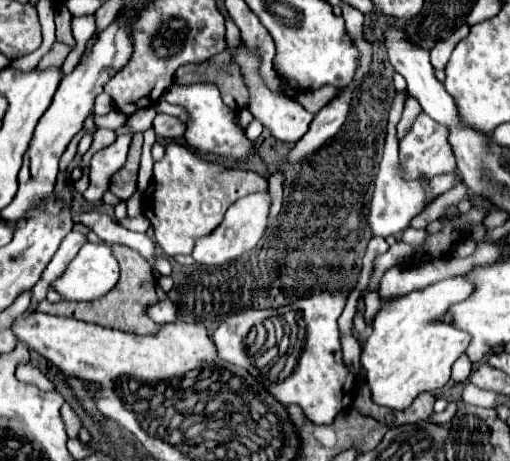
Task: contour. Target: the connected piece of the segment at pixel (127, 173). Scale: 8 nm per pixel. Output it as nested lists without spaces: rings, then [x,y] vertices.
[[[134,133],[128,161],[126,165],[112,177],[110,191],[120,197],[122,201],[128,201],[136,191],[136,179],[138,179],[138,167],[140,167],[140,155],[142,155],[143,133]]]

